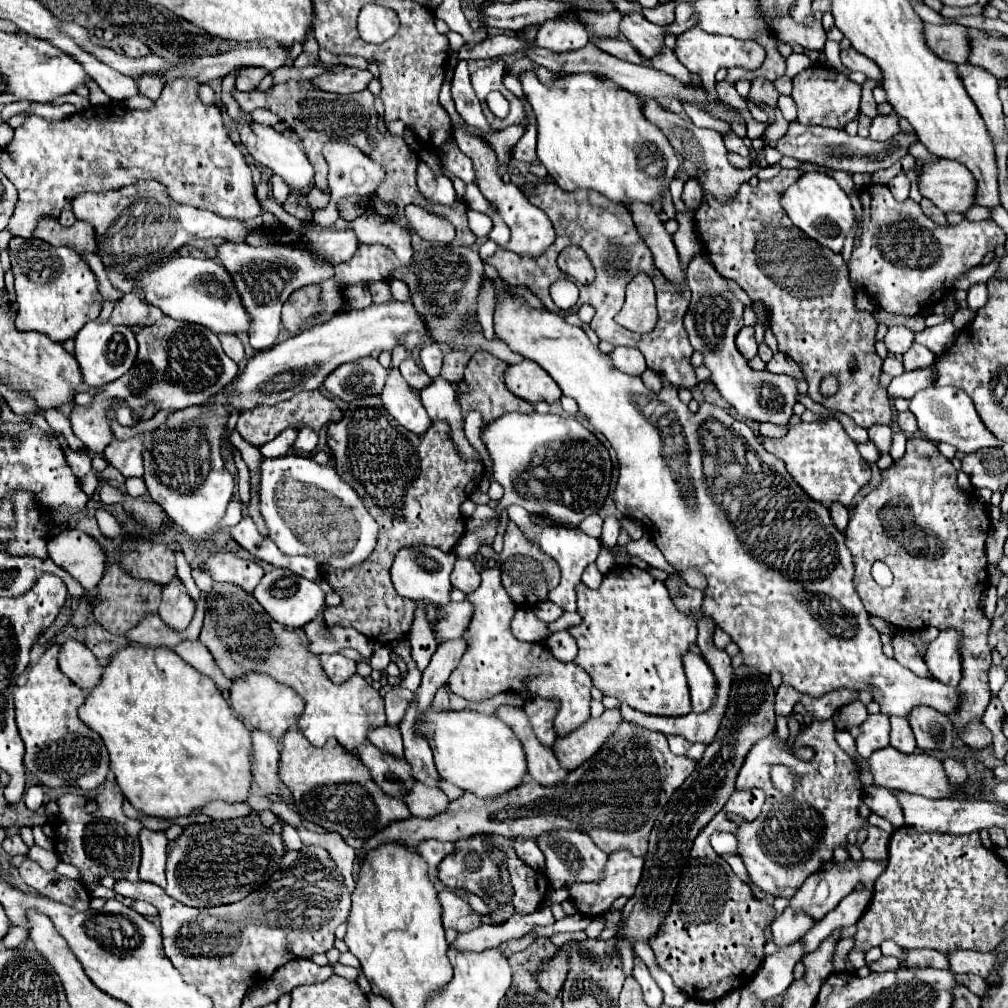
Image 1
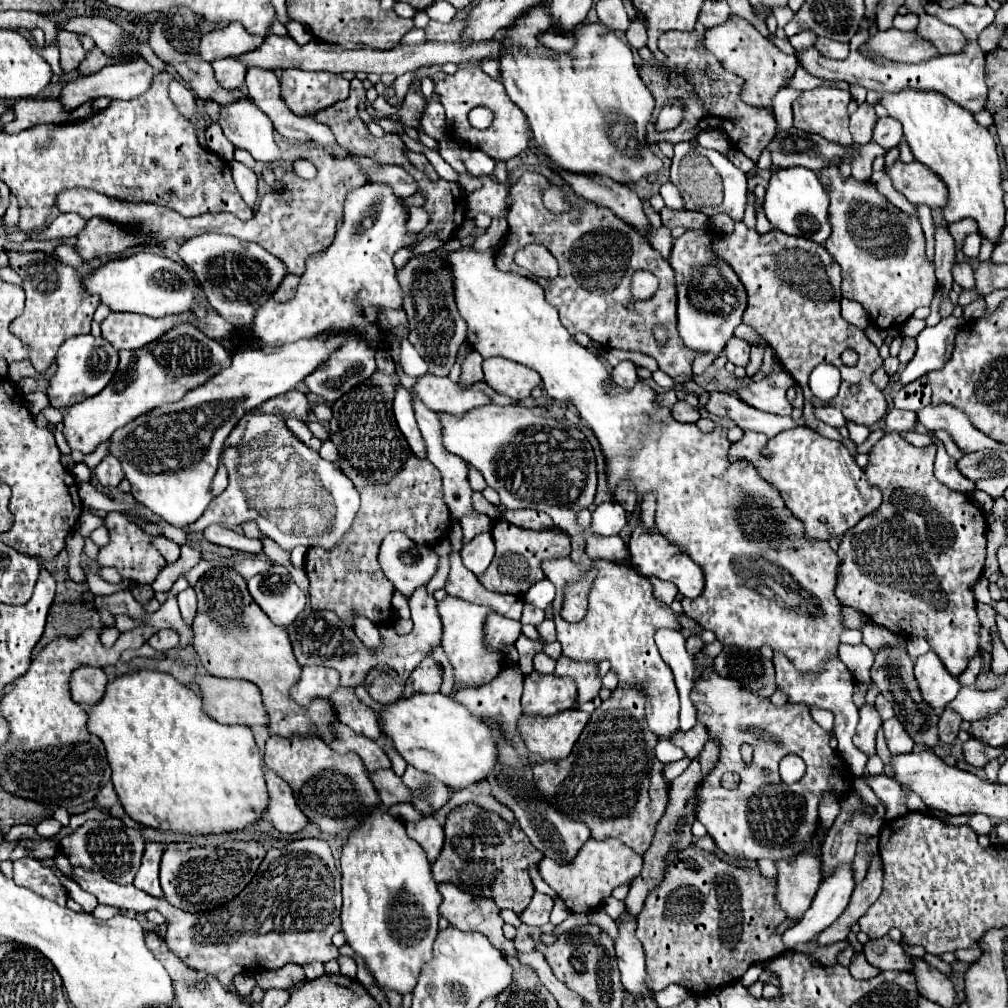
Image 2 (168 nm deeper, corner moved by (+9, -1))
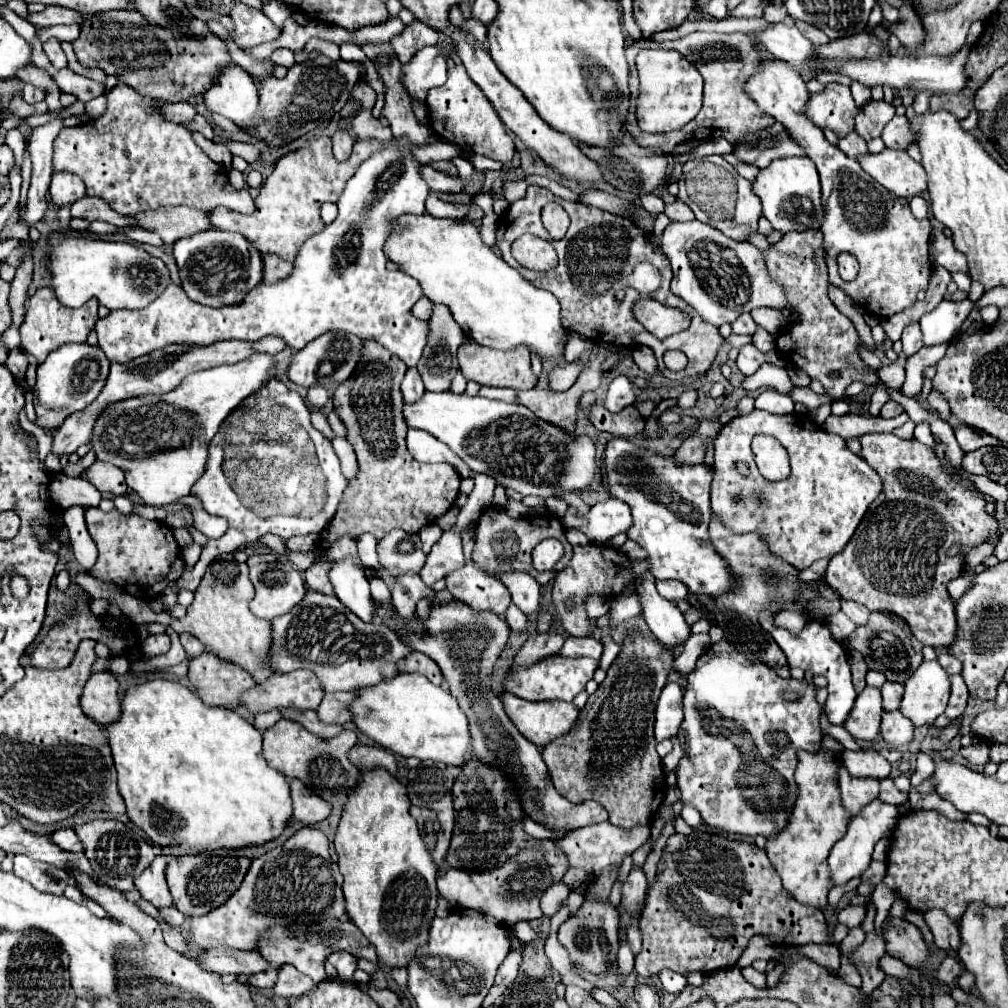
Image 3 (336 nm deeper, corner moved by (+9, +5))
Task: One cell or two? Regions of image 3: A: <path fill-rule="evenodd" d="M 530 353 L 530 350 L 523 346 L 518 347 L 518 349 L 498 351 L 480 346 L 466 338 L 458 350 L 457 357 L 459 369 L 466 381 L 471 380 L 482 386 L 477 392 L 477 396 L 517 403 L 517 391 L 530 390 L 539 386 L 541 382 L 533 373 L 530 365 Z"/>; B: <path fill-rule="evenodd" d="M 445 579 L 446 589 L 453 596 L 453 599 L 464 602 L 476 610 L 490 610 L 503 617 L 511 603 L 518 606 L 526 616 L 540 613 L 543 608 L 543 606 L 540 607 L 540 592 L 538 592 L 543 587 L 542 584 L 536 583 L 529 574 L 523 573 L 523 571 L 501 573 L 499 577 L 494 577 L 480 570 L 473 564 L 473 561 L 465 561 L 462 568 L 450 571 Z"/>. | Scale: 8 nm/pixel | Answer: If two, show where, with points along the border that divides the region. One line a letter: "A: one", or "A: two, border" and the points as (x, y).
A: two, border (482, 386), (512, 387), (516, 391)
B: two, border (499, 577), (508, 589), (512, 602)

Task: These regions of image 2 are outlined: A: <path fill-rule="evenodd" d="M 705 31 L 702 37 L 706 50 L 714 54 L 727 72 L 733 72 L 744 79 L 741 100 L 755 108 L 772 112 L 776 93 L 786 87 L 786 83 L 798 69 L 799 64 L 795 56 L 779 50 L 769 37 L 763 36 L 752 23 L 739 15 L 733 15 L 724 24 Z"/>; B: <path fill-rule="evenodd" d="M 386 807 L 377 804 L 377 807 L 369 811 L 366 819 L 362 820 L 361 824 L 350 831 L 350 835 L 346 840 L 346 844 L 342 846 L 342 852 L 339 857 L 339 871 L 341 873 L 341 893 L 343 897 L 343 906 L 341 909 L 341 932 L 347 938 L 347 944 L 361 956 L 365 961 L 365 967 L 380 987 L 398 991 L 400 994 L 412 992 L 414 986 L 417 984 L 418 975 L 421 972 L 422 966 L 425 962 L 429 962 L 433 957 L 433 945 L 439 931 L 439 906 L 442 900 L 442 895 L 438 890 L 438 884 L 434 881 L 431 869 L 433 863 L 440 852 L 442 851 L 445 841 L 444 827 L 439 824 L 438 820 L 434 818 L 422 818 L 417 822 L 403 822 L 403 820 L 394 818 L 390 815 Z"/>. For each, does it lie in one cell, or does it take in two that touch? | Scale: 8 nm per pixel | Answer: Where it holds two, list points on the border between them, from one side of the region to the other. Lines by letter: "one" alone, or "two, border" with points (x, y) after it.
A: one
B: two, border (405, 822), (404, 826), (407, 835), (421, 847), (430, 863)

